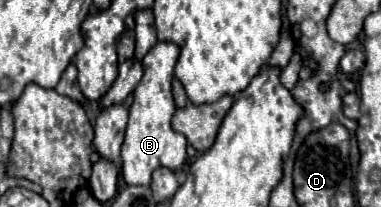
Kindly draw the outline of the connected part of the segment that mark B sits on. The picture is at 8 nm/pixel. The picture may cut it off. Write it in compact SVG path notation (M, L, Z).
M158 42L142 60L144 76L134 90L134 102L130 106L130 120L126 128L126 138L122 144L122 176L130 186L150 186L152 174L166 166L176 172L186 162L186 138L172 130L172 116L176 112L176 104L172 98L172 78L174 66L178 62L180 48L172 42Z

